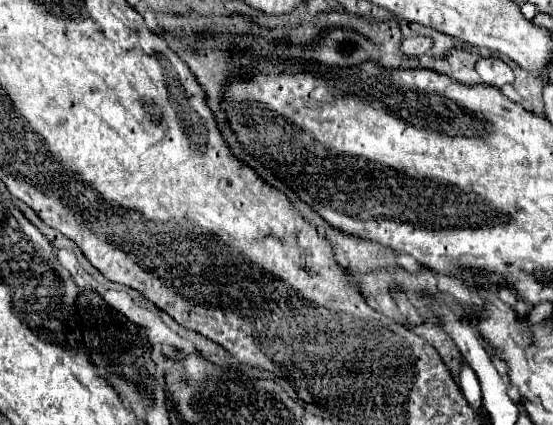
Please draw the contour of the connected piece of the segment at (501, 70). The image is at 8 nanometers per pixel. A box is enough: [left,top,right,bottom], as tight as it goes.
[476,58,514,88]

